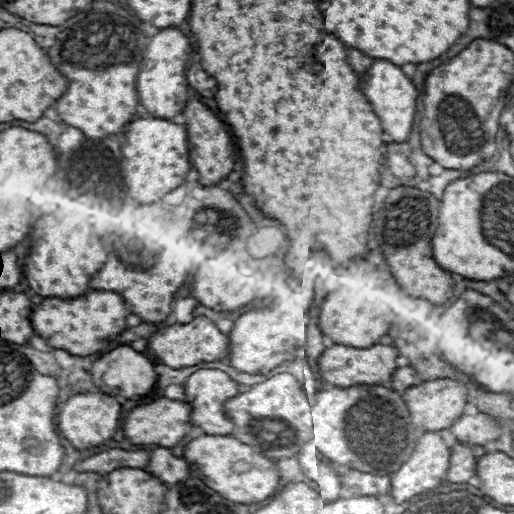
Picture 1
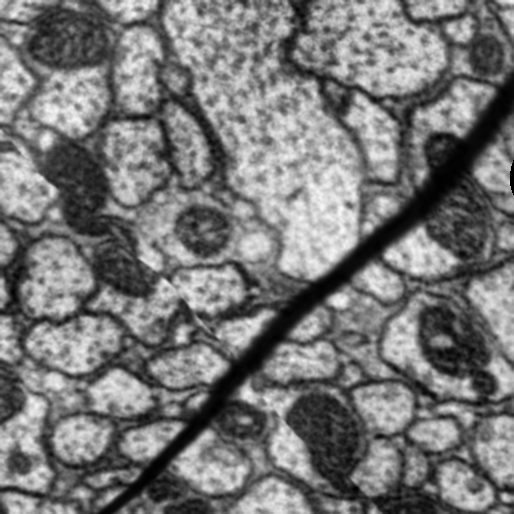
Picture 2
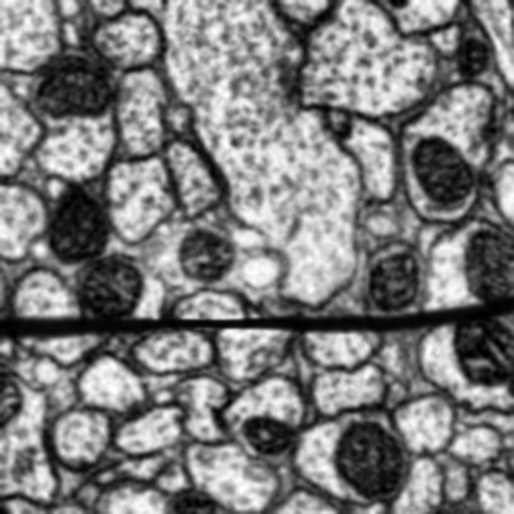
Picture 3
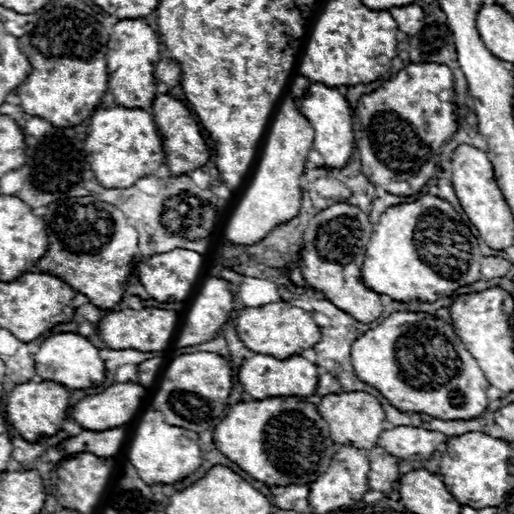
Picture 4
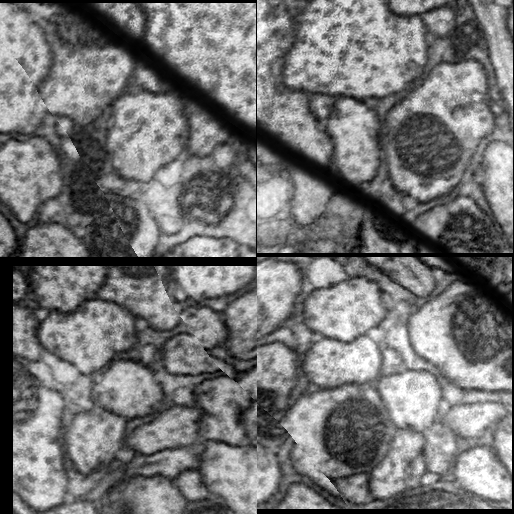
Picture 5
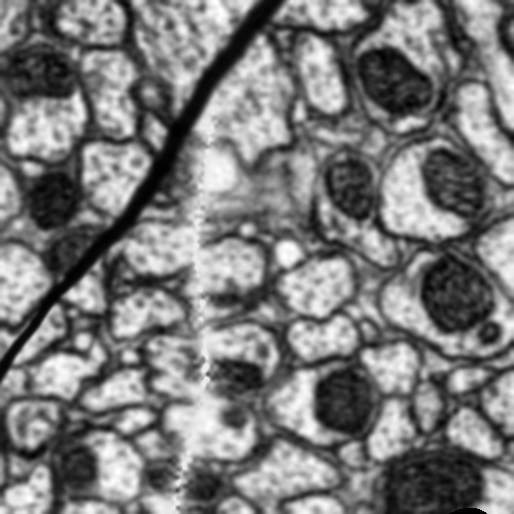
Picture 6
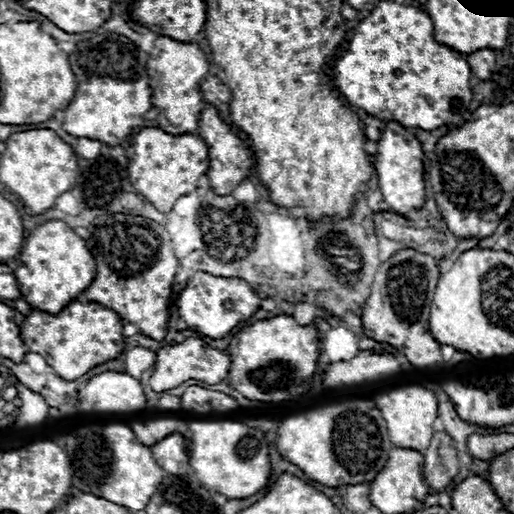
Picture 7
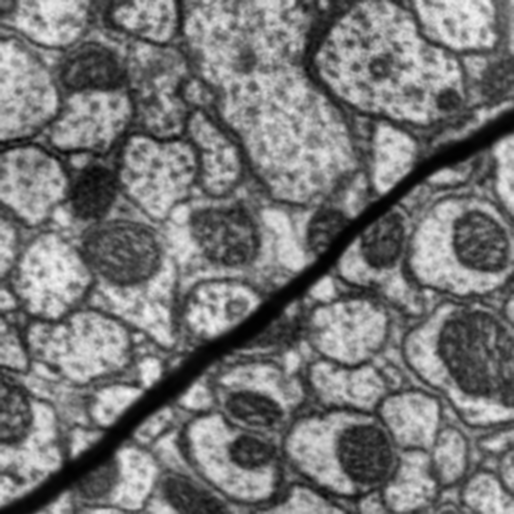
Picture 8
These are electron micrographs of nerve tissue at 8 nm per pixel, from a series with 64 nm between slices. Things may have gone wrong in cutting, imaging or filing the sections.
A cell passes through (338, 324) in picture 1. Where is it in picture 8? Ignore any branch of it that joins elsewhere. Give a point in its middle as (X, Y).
(351, 331)

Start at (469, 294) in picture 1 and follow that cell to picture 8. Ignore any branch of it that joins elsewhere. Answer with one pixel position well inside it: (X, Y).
(474, 354)

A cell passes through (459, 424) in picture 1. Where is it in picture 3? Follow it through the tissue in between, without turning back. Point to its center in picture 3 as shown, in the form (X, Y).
(479, 445)

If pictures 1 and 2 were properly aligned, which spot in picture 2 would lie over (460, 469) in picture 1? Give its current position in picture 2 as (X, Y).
(412, 475)

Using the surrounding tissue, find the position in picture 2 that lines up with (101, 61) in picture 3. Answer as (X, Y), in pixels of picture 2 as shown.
(101, 16)

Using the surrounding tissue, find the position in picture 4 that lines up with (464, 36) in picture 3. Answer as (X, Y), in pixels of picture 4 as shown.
(426, 16)

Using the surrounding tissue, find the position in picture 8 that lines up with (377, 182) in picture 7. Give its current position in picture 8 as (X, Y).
(369, 174)

